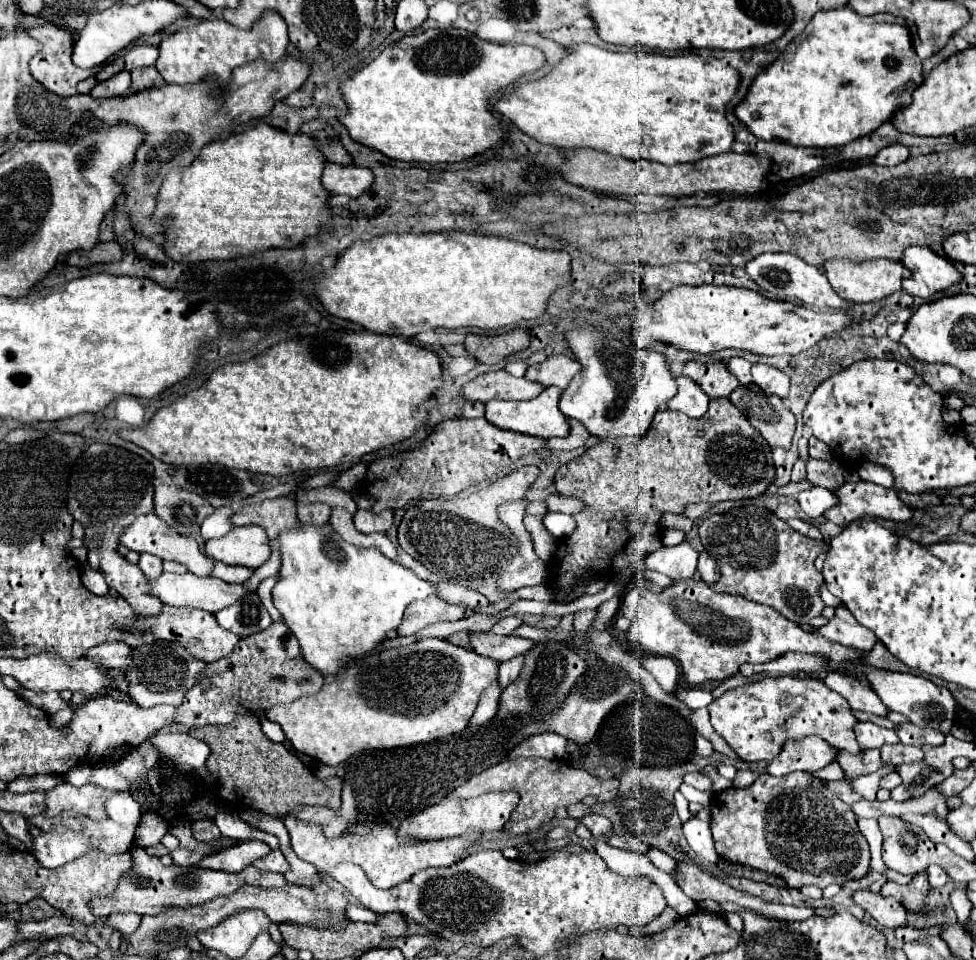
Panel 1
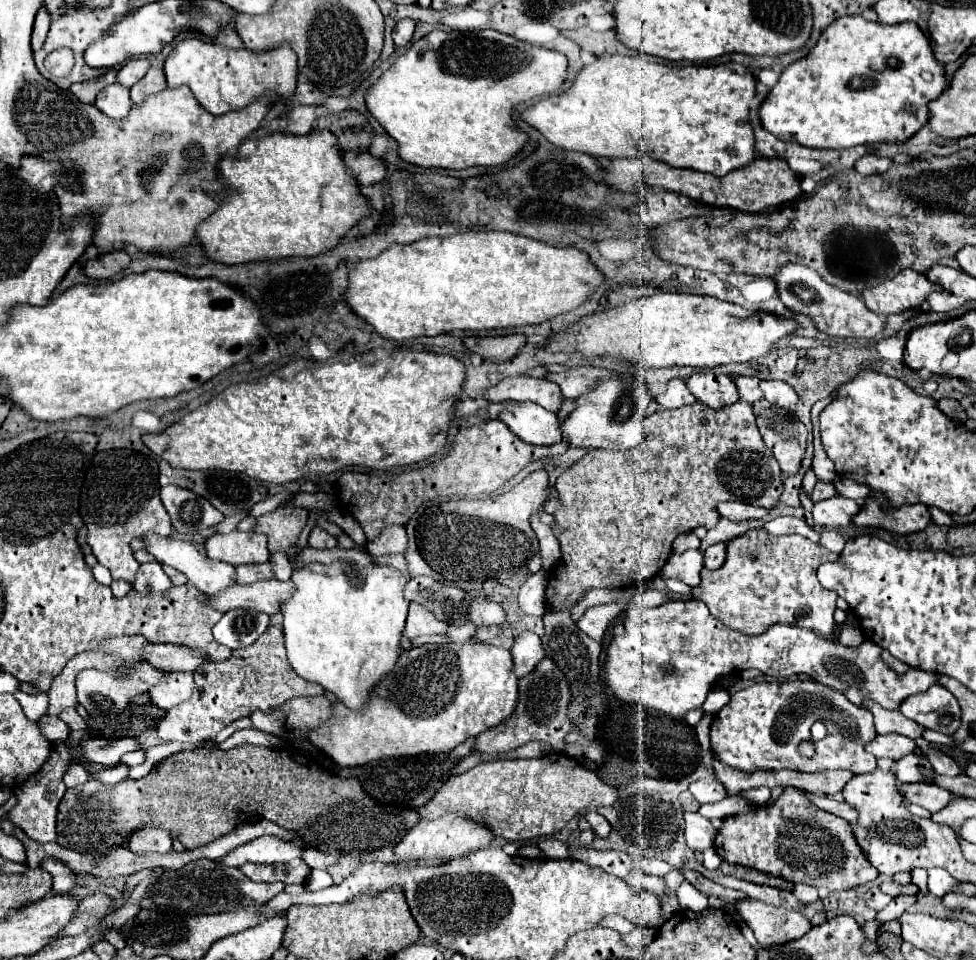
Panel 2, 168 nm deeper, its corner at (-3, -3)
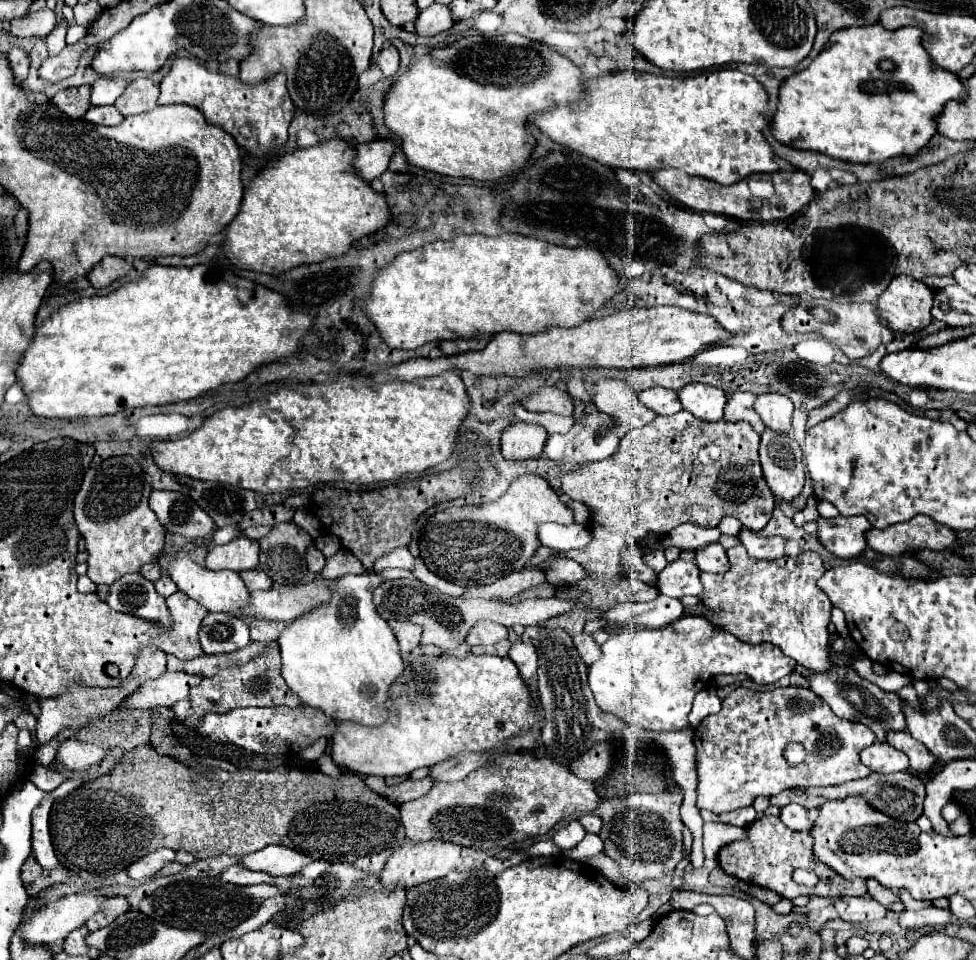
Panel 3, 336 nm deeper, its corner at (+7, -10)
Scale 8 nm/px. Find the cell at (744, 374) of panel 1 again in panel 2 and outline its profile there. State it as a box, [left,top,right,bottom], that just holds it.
[734,376,762,402]

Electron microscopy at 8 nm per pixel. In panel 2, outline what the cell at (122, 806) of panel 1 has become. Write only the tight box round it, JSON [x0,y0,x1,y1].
[128,826,172,852]

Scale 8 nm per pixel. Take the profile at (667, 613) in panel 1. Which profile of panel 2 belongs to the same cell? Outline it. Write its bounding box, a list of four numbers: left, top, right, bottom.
[606,600,938,718]

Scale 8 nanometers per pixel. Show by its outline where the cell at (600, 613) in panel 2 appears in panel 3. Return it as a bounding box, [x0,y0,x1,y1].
[574,633,600,667]

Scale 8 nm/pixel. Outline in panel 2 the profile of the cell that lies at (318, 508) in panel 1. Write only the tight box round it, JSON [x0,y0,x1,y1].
[308,526,338,548]

